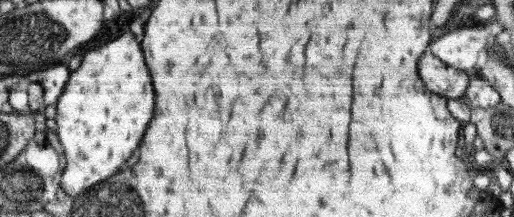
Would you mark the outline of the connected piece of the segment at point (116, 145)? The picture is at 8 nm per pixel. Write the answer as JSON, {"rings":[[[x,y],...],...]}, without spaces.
{"rings":[[[131,32],[85,53],[79,69],[71,73],[67,89],[63,90],[56,104],[56,133],[63,148],[65,169],[62,188],[74,199],[85,196],[94,185],[104,183],[115,176],[125,165],[125,161],[139,147],[139,141],[146,133],[147,125],[155,111],[155,91],[151,85],[151,75],[143,59],[142,42],[137,41]]]}

